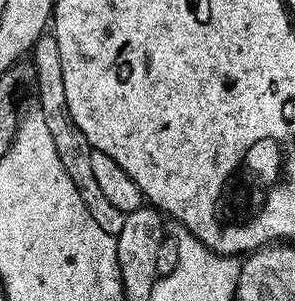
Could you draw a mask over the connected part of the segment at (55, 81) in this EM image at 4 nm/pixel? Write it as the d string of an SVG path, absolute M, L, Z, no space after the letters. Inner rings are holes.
M48 31L31 48L29 61L35 64L35 89L39 92L38 109L45 115L45 123L53 134L53 143L57 143L57 153L65 163L65 171L69 171L69 179L73 179L73 187L77 187L77 195L81 195L81 203L85 203L85 211L93 215L93 220L100 225L101 231L109 231L118 235L121 227L125 227L126 213L117 211L113 203L109 203L97 178L93 176L91 164L91 144L85 135L81 135L81 127L73 123L73 115L69 115L69 103L65 100L65 78L61 72L61 51L57 47L54 32Z

